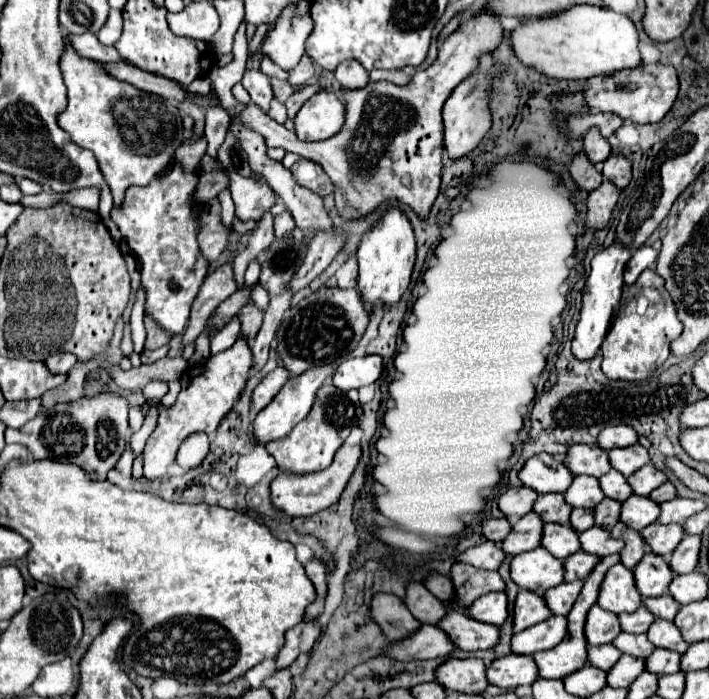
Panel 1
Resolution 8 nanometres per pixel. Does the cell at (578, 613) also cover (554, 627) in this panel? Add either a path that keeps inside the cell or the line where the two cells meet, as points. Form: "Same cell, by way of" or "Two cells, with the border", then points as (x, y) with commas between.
Two cells, with the border (533, 656), (536, 652), (549, 650), (562, 642), (567, 634), (566, 616)

